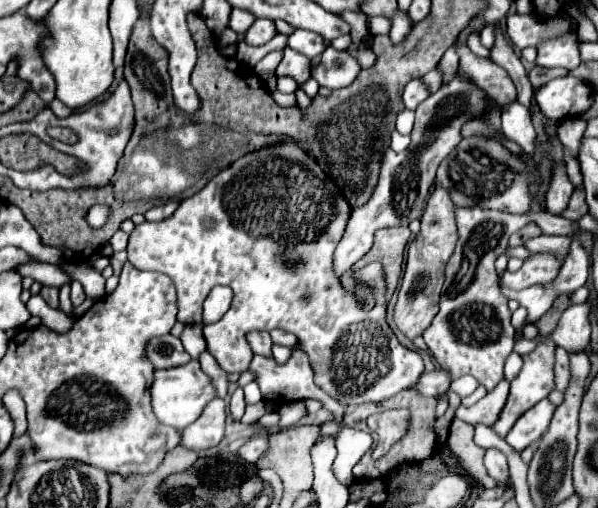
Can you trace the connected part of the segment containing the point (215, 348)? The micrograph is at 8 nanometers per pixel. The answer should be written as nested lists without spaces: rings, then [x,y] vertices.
[[[281,141],[277,147],[253,151],[251,155],[237,159],[231,167],[213,177],[205,189],[183,199],[177,211],[165,221],[145,221],[137,225],[129,235],[127,260],[141,271],[157,271],[173,279],[179,307],[177,319],[185,325],[201,323],[201,305],[213,285],[227,285],[233,289],[231,309],[217,323],[203,327],[207,351],[227,373],[247,371],[253,357],[247,341],[251,331],[285,329],[297,337],[299,347],[309,355],[317,385],[341,405],[379,403],[409,387],[425,397],[447,393],[449,375],[443,369],[421,375],[421,353],[409,351],[397,341],[385,321],[385,301],[377,301],[371,311],[363,311],[357,299],[341,287],[339,279],[335,279],[331,271],[333,249],[343,235],[347,219],[347,201],[335,183],[319,169],[315,159],[303,153],[297,143]]]

